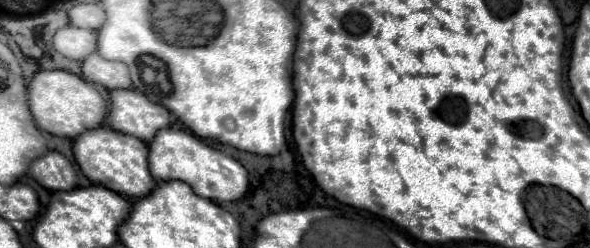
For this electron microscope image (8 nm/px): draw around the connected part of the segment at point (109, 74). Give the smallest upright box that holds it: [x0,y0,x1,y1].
[83,54,131,90]

